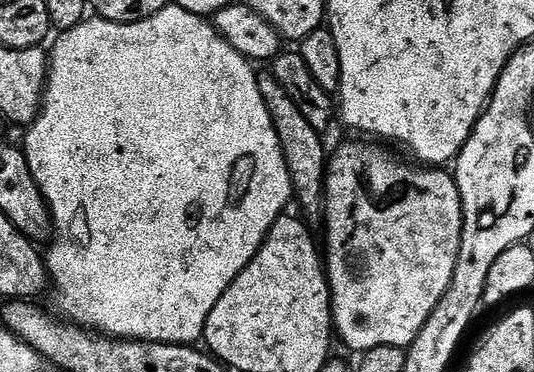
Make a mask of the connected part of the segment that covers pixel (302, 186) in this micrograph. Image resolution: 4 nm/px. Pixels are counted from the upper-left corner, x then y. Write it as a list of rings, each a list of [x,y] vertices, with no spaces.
[[[265,71],[258,76],[257,82],[267,103],[267,111],[273,120],[275,131],[279,135],[281,150],[287,163],[287,171],[291,175],[293,192],[296,204],[305,208],[304,216],[320,218],[323,213],[323,198],[325,195],[325,174],[327,172],[327,152],[325,145],[321,142],[322,134],[307,119],[303,119],[303,111],[291,103],[291,95],[283,89],[274,79],[272,72]]]

